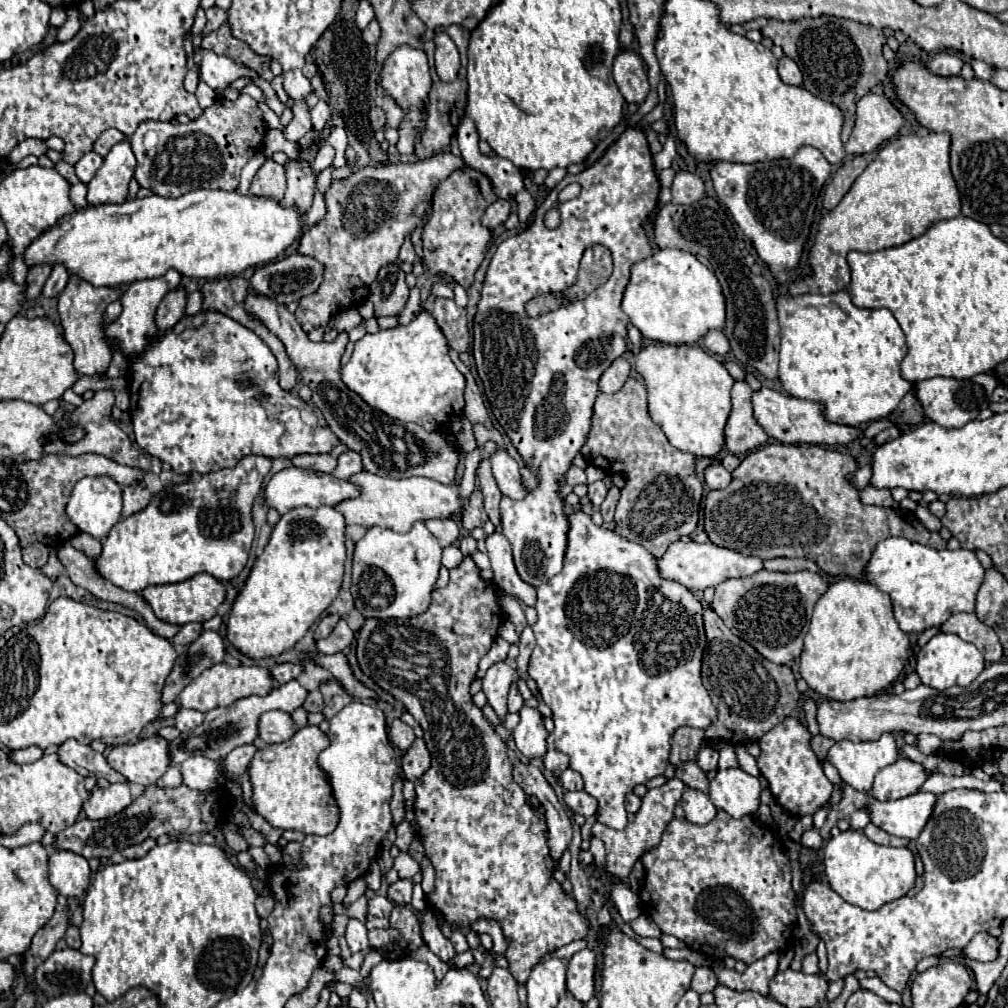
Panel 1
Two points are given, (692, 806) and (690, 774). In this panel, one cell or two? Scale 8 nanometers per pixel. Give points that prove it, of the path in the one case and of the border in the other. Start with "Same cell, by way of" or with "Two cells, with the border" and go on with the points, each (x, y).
Two cells, with the border (687, 787), (694, 788), (695, 790), (700, 790), (701, 792), (708, 794)

